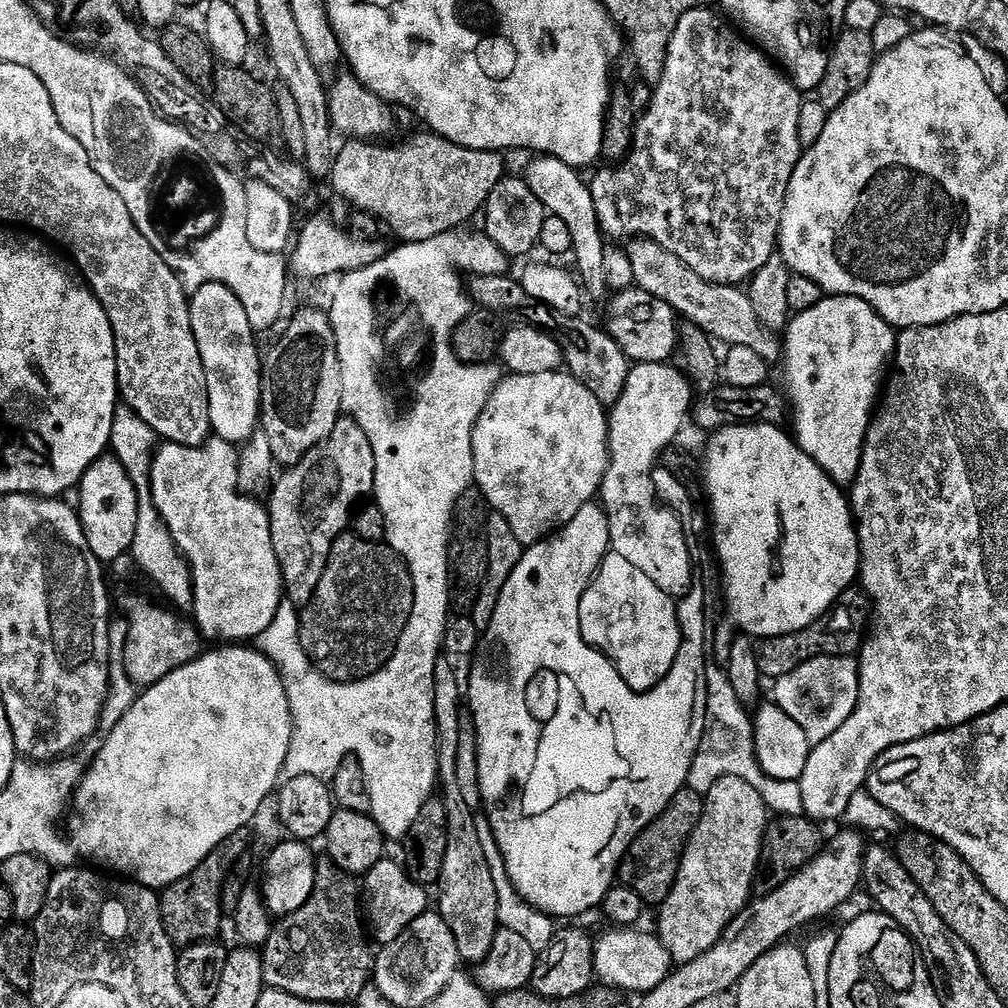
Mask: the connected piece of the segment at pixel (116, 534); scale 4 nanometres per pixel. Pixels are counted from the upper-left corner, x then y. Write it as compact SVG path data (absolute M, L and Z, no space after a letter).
M112 454L101 456L85 470L84 477L80 479L78 485L79 492L78 515L80 524L84 527L86 542L92 553L102 562L113 562L119 556L131 553L134 534L138 530L138 494L134 482L130 482L130 474L126 474L122 462Z

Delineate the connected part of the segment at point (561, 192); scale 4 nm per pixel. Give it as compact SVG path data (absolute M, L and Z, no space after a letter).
M551 158L533 160L536 161L529 166L528 173L526 173L530 190L534 190L536 197L540 199L551 215L562 218L562 222L566 222L572 239L571 255L576 256L576 268L580 271L580 274L578 273L579 283L589 297L592 295L594 299L600 300L610 292L607 284L606 254L604 252L606 236L598 222L591 187L587 183L584 185L584 180L580 177L583 175L577 169L566 166L560 160Z

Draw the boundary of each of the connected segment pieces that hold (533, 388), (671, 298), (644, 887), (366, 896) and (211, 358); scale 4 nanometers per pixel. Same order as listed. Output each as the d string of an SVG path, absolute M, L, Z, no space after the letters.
M567 371L551 372L550 374L530 374L529 376L505 375L499 386L494 390L494 394L486 402L486 406L482 410L482 414L476 423L476 429L472 435L472 449L474 450L474 484L478 491L488 499L489 509L495 515L506 518L506 522L510 522L510 530L514 530L514 538L518 538L518 542L525 546L539 544L541 540L553 535L557 530L570 523L578 514L578 510L582 510L582 506L593 503L597 499L601 484L604 483L604 476L608 472L610 463L610 453L608 450L608 417L604 405L598 402L598 398L594 398L594 394L590 394L590 390L586 390L586 386L582 386L582 382L578 382Z
M647 238L637 239L626 248L630 264L633 266L635 287L641 292L649 292L654 298L666 302L676 311L679 317L685 321L697 325L700 329L709 334L711 339L717 343L722 342L727 347L742 346L756 352L768 365L774 366L783 359L783 343L777 339L775 333L765 330L758 322L758 316L754 311L753 303L750 302L748 294L739 287L733 285L712 284L704 280L700 275L690 270L676 255L669 255L661 244L654 243Z
M685 786L675 796L667 810L645 830L641 836L632 843L624 857L622 876L630 887L641 897L645 905L663 905L676 884L676 877L680 874L680 861L686 847L686 841L700 825L704 817L706 800L701 793L693 792Z
M391 858L379 860L362 880L362 912L371 939L380 946L394 942L394 938L398 938L419 916L429 911L428 892L425 885L416 883L408 875L403 863L395 864Z
M203 284L191 293L188 306L190 326L198 342L198 354L202 354L202 366L206 374L208 391L208 413L212 432L219 439L237 446L243 446L252 435L257 435L260 422L260 373L262 352L256 349L257 333L252 331L252 323L238 298L224 284Z

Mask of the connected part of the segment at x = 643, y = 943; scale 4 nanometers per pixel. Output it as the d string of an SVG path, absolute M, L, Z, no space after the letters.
M616 928L597 937L593 945L595 977L605 986L622 992L645 994L658 987L671 975L674 968L672 955L657 935L644 934L634 928Z

